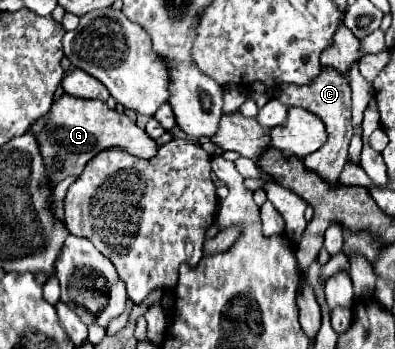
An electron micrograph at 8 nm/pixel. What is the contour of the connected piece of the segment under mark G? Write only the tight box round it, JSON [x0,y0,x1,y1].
[30,94,158,184]

